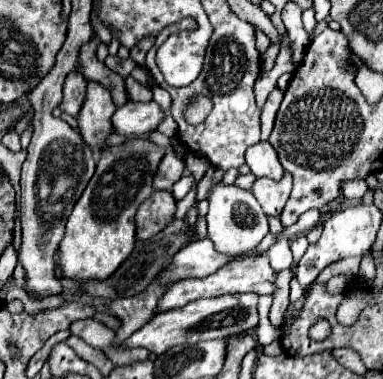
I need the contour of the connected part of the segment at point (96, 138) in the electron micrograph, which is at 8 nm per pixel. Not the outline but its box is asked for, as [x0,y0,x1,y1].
[78,82,116,148]

